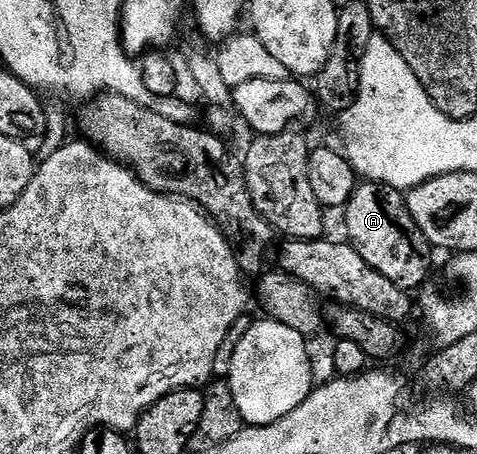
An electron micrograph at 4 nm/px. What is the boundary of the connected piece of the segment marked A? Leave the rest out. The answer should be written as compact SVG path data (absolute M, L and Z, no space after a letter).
M360 181L347 202L345 213L346 241L361 254L365 263L407 292L413 291L414 286L426 280L431 270L433 247L425 232L417 228L417 220L413 220L409 212L404 191L380 182Z

